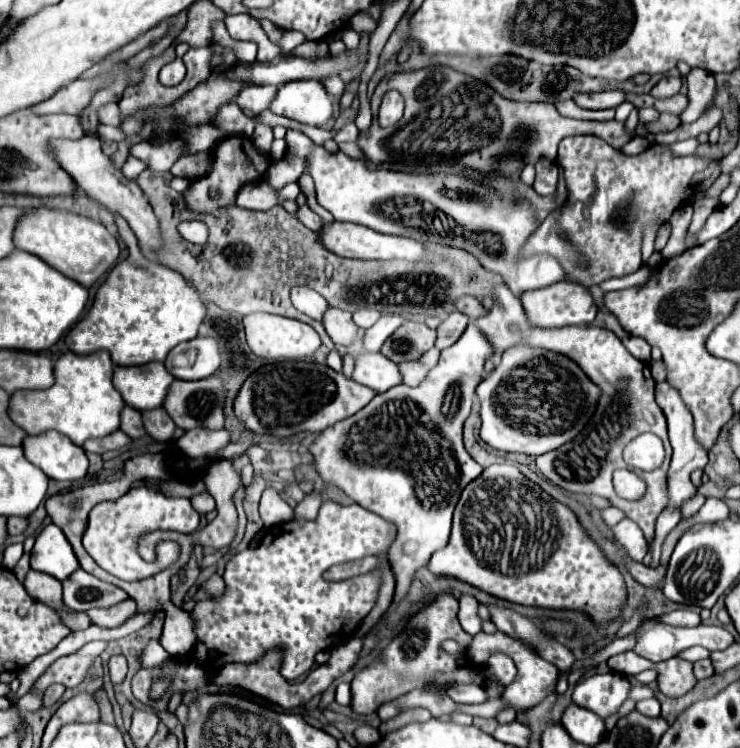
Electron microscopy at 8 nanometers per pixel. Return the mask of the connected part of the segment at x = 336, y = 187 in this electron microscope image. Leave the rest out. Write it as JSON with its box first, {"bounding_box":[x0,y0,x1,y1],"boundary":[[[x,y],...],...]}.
{"bounding_box":[266,129,566,297],"boundary":[[[288,129],[286,141],[276,139],[272,143],[272,157],[280,159],[276,167],[272,165],[266,173],[266,179],[274,189],[284,187],[284,183],[292,181],[292,177],[298,181],[298,177],[308,171],[316,183],[318,203],[330,211],[336,221],[366,225],[390,235],[414,237],[422,243],[444,243],[466,249],[486,269],[500,273],[516,297],[522,297],[524,291],[542,289],[566,279],[558,261],[554,261],[554,257],[546,257],[546,253],[528,259],[518,257],[526,237],[530,237],[530,233],[538,227],[530,205],[524,201],[502,201],[482,185],[470,189],[470,179],[460,171],[418,175],[388,169],[370,171],[362,161],[356,161],[342,151],[328,153],[320,145],[314,145],[304,133],[294,129]]]}

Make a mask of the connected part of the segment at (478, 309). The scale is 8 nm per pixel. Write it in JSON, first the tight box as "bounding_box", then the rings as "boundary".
{"bounding_box":[456,295,486,319],"boundary":[[[472,295],[460,297],[460,299],[456,301],[456,307],[458,307],[458,311],[462,311],[464,315],[468,315],[470,319],[478,319],[478,317],[482,317],[482,313],[486,313],[486,309],[484,309],[484,307],[478,303],[478,299],[472,297]]]}

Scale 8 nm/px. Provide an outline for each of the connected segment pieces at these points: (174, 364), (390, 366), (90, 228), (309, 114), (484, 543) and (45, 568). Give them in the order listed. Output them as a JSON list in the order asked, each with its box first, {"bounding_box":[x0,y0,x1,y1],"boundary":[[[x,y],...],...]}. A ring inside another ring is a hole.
[{"bounding_box":[164,337,222,381],"boundary":[[[196,337],[176,345],[166,357],[164,365],[176,379],[198,381],[214,375],[220,369],[222,357],[218,341],[212,337]]]},{"bounding_box":[352,353,402,393],"boundary":[[[382,353],[360,355],[356,359],[356,369],[352,379],[360,385],[370,387],[376,393],[384,393],[402,383],[398,365],[388,357],[382,357]]]},{"bounding_box":[14,209,120,287],"boundary":[[[34,209],[30,217],[22,217],[22,221],[18,223],[18,233],[14,233],[14,243],[18,245],[18,249],[40,257],[50,267],[58,269],[84,287],[92,287],[118,263],[120,257],[120,245],[116,237],[108,233],[102,223],[58,209]]]},{"bounding_box":[270,81,334,127],"boundary":[[[290,81],[278,89],[278,97],[270,109],[304,125],[322,127],[332,117],[334,105],[320,81]]]},{"bounding_box":[428,465,626,623],"boundary":[[[490,465],[482,471],[480,477],[466,485],[454,511],[450,541],[444,549],[432,555],[428,569],[436,575],[452,575],[462,579],[506,601],[552,609],[580,609],[592,615],[596,623],[612,621],[618,615],[622,601],[626,599],[626,585],[618,567],[606,561],[596,543],[584,533],[576,515],[566,505],[554,501],[548,493],[530,483],[516,467],[510,465]],[[530,499],[534,501],[538,513],[528,511]]]},{"bounding_box":[30,523,80,581],"boundary":[[[52,523],[36,537],[30,567],[64,581],[80,567],[80,563],[62,529]]]}]

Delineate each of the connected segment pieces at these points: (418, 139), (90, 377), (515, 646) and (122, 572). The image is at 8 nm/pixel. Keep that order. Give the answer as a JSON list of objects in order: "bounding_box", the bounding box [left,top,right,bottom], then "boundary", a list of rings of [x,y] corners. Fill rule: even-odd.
[{"bounding_box":[358,67,630,179],"boundary":[[[428,67],[422,71],[414,71],[414,73],[388,75],[376,87],[370,103],[372,103],[372,115],[374,115],[372,127],[370,127],[368,135],[360,135],[358,145],[374,163],[410,163],[410,165],[420,165],[420,167],[430,167],[432,163],[436,163],[440,167],[462,167],[464,169],[464,167],[472,167],[472,159],[480,159],[480,163],[476,163],[478,173],[482,173],[482,175],[502,173],[502,177],[506,177],[506,179],[518,179],[522,169],[526,167],[526,163],[536,163],[542,157],[554,159],[562,137],[596,135],[596,137],[604,139],[608,145],[612,145],[616,151],[620,151],[630,141],[630,137],[624,131],[624,123],[578,121],[578,119],[562,117],[554,105],[506,101],[504,97],[498,97],[498,93],[494,93],[494,89],[490,89],[488,85],[482,85],[482,81],[474,81],[472,77],[466,77],[466,75],[446,69],[446,67]],[[390,89],[396,89],[404,97],[406,109],[404,109],[404,117],[396,125],[384,129],[378,125],[378,107],[380,107],[384,93]]]},{"bounding_box":[10,351,126,447],"boundary":[[[68,351],[56,361],[54,375],[56,383],[50,389],[16,391],[12,395],[10,417],[18,427],[26,429],[28,435],[40,435],[54,429],[80,447],[92,437],[102,439],[120,429],[120,413],[126,403],[112,385],[114,363],[106,351],[92,353],[90,357],[78,357]]]},{"bounding_box":[468,631,560,711],"boundary":[[[480,631],[478,635],[474,635],[474,639],[472,639],[470,647],[468,647],[470,661],[476,666],[483,665],[484,661],[488,659],[488,655],[494,653],[494,651],[504,651],[504,653],[508,653],[508,655],[514,659],[516,667],[518,667],[516,679],[506,687],[506,695],[502,695],[502,699],[504,699],[514,711],[526,711],[526,709],[530,709],[530,707],[536,707],[536,705],[538,705],[540,701],[544,701],[548,695],[556,693],[556,681],[558,681],[558,675],[560,675],[558,667],[552,665],[552,663],[548,663],[546,659],[540,659],[540,655],[538,655],[538,653],[534,651],[534,647],[530,647],[528,643],[524,643],[524,641],[520,641],[520,639],[514,639],[514,637],[510,637],[510,635],[502,633],[502,631],[496,631],[496,633],[492,633],[492,635]]]},{"bounding_box":[84,487,200,581],"boundary":[[[132,487],[120,499],[98,503],[90,511],[88,527],[84,533],[84,549],[108,573],[126,581],[138,581],[164,571],[180,557],[180,545],[176,541],[158,541],[156,561],[144,563],[136,551],[138,535],[154,529],[172,529],[180,533],[192,533],[198,529],[198,525],[200,525],[200,515],[192,507],[190,499],[184,499],[184,497],[168,499],[162,491],[154,487]]]}]

